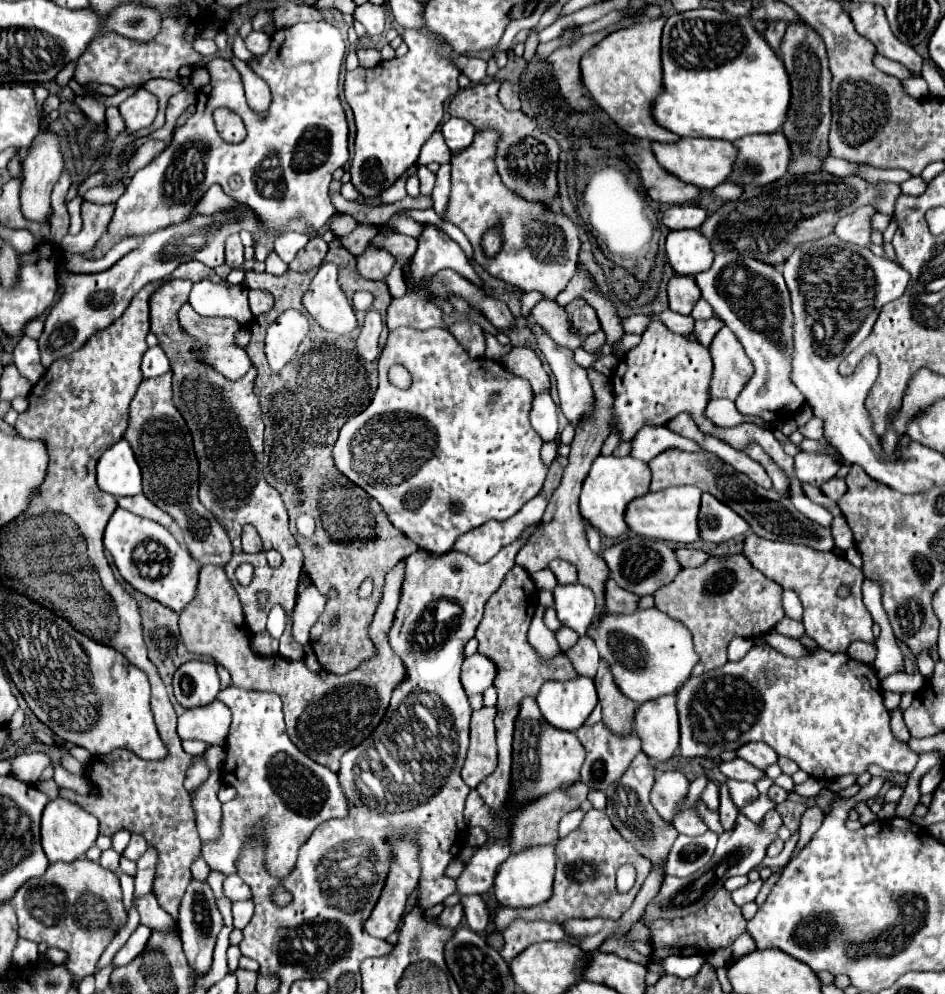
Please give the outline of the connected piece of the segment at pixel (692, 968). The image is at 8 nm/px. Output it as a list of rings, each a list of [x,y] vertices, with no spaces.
[[[668,955],[668,959],[662,959],[660,965],[664,967],[666,973],[670,975],[676,975],[676,977],[694,977],[700,967],[706,963],[706,957],[704,955],[690,955],[690,957],[684,957],[684,955]]]

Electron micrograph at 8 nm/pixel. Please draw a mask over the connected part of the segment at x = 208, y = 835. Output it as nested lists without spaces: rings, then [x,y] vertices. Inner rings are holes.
[[[212,771],[208,779],[190,793],[192,807],[196,813],[196,825],[202,841],[214,839],[218,835],[218,825],[222,819],[222,809],[220,809],[222,803],[218,801],[220,785],[222,785],[220,775]]]

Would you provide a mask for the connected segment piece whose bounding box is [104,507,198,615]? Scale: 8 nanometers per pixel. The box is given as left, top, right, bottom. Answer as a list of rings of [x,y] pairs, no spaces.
[[[118,507],[104,531],[104,547],[112,553],[114,563],[126,583],[130,583],[136,591],[158,599],[158,603],[172,609],[174,613],[180,615],[184,607],[196,597],[198,563],[192,559],[188,549],[184,549],[160,523]]]

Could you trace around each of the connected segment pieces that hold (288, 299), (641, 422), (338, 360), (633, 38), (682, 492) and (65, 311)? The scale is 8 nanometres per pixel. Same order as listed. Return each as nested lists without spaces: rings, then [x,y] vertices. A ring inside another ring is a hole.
[[[248,271],[244,285],[250,287],[250,289],[266,289],[276,299],[274,307],[268,313],[256,317],[258,327],[260,329],[266,329],[266,325],[272,319],[276,319],[280,313],[284,313],[284,307],[296,307],[298,311],[302,311],[308,317],[306,309],[302,307],[302,293],[308,289],[308,283],[312,281],[312,275],[314,275],[314,271],[310,271],[310,273],[288,271],[282,277],[274,277],[270,273],[254,273],[254,271]]]
[[[652,321],[648,329],[642,333],[642,341],[630,349],[614,371],[614,427],[620,435],[620,441],[630,441],[644,425],[666,425],[680,413],[688,413],[700,431],[706,435],[718,437],[726,445],[736,451],[744,451],[750,443],[756,443],[764,449],[764,453],[788,475],[790,485],[786,497],[792,505],[806,515],[808,519],[830,527],[832,513],[824,507],[812,503],[806,493],[802,491],[800,481],[794,475],[794,459],[784,453],[778,439],[772,435],[770,429],[754,425],[754,423],[740,423],[736,427],[718,427],[706,415],[704,409],[710,401],[710,379],[712,379],[712,357],[706,347],[696,341],[690,341],[682,335],[672,333],[660,321]]]
[[[310,321],[310,335],[302,341],[298,355],[280,373],[274,373],[264,355],[264,337],[266,331],[252,331],[252,341],[246,349],[250,361],[258,367],[256,393],[266,425],[264,477],[280,491],[286,503],[290,531],[300,543],[304,569],[312,585],[320,593],[328,593],[330,587],[338,589],[338,599],[326,603],[326,611],[310,629],[310,641],[322,669],[344,675],[376,657],[368,627],[380,603],[386,569],[392,569],[418,549],[416,543],[392,527],[380,503],[340,475],[332,463],[332,445],[336,443],[340,427],[352,415],[364,411],[376,393],[376,361],[366,363],[360,359],[356,351],[358,329],[348,335],[336,335],[324,331],[316,321]],[[302,513],[316,519],[312,537],[302,537],[296,531],[296,517]],[[366,577],[372,579],[374,591],[370,597],[360,599],[358,587]],[[332,615],[338,615],[338,625],[330,625]]]
[[[644,19],[632,27],[620,29],[604,37],[598,45],[582,57],[582,81],[592,99],[600,109],[604,109],[610,119],[624,133],[658,143],[680,141],[670,131],[664,131],[652,119],[652,103],[656,95],[664,89],[662,83],[662,63],[660,63],[660,37],[664,19]]]
[[[692,485],[684,487],[668,487],[666,491],[646,493],[640,499],[634,499],[626,509],[626,523],[630,531],[642,537],[672,541],[672,543],[694,543],[700,537],[698,531],[698,511],[700,511],[700,495]]]
[[[238,205],[236,209],[224,211],[224,213],[212,213],[212,215],[192,215],[192,219],[186,219],[184,223],[172,223],[172,227],[164,227],[156,231],[156,235],[146,235],[138,249],[122,257],[116,265],[102,273],[94,275],[76,275],[70,273],[64,265],[60,265],[60,277],[58,283],[64,287],[64,293],[60,301],[50,309],[46,317],[46,327],[40,343],[42,353],[42,365],[50,367],[52,361],[58,357],[70,355],[78,347],[82,347],[90,335],[96,331],[108,327],[114,323],[124,309],[128,307],[130,299],[152,279],[164,279],[168,277],[180,263],[186,261],[202,261],[208,267],[220,267],[224,265],[224,243],[230,233],[248,231],[258,241],[258,259],[268,257],[274,251],[274,239],[272,235],[264,235],[264,227],[260,227],[260,219],[256,219],[254,211],[248,211],[248,207]]]

